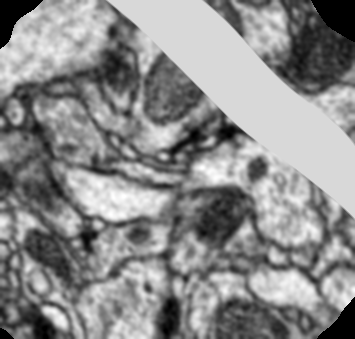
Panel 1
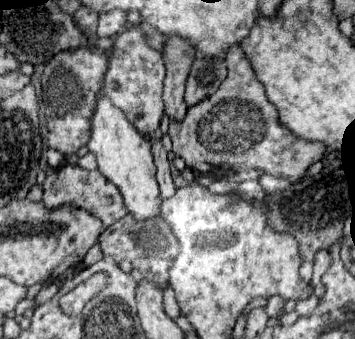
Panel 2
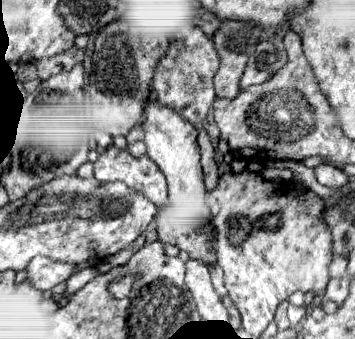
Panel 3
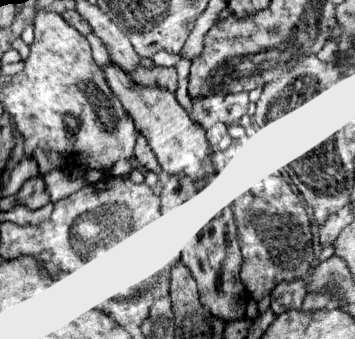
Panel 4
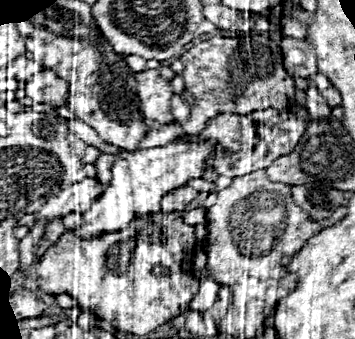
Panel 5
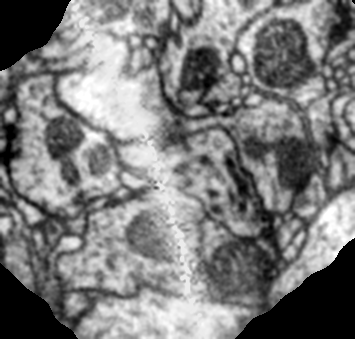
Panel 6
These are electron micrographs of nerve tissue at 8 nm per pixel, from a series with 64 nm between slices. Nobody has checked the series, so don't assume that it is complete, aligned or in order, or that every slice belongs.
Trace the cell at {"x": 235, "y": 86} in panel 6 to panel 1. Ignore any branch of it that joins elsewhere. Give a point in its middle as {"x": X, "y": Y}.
{"x": 106, "y": 252}

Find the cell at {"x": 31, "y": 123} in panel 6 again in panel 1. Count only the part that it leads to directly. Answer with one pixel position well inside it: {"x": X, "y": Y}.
{"x": 276, "y": 176}

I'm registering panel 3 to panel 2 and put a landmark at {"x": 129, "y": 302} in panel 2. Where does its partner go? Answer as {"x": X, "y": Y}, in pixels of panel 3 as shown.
{"x": 182, "y": 286}

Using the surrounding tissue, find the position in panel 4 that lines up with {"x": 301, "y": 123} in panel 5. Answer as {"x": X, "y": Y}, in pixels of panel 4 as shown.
{"x": 228, "y": 310}

